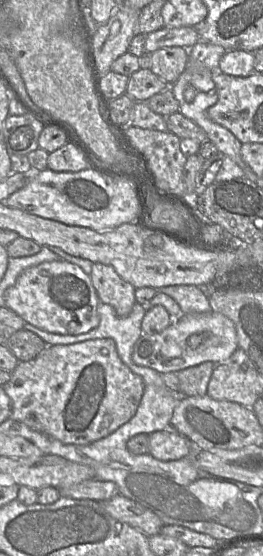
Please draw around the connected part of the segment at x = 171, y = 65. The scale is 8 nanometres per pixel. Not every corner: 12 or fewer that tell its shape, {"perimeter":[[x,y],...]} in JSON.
{"perimeter":[[188,50],[152,52],[151,71],[174,84],[187,67]]}

